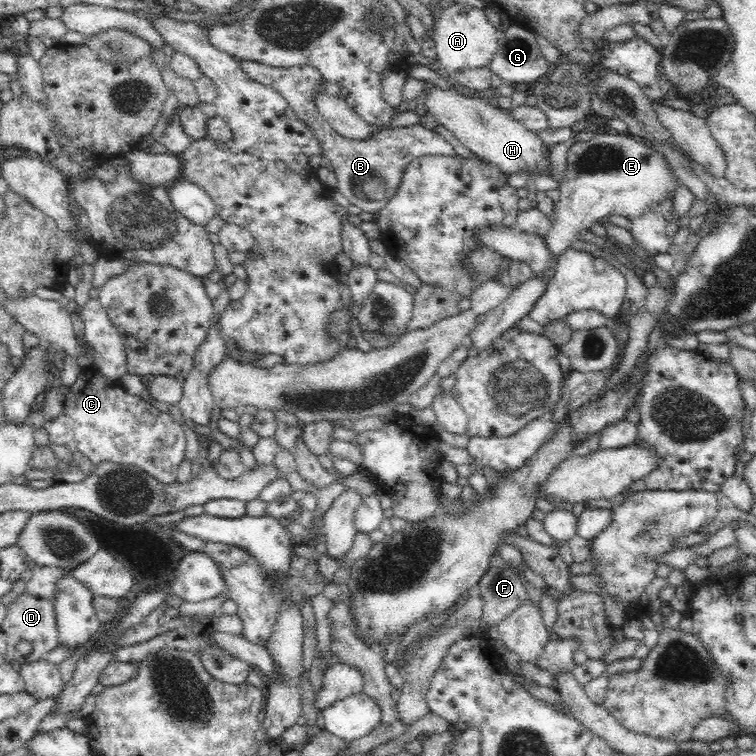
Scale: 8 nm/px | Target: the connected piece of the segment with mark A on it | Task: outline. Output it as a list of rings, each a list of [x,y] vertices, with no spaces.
[[[454,3],[442,11],[431,37],[435,42],[437,62],[441,64],[449,78],[455,78],[458,72],[464,72],[468,68],[472,70],[489,66],[497,51],[499,32],[488,21],[485,10]]]

